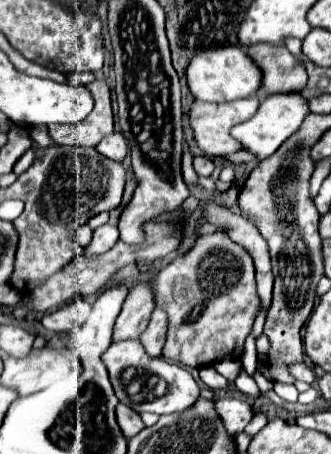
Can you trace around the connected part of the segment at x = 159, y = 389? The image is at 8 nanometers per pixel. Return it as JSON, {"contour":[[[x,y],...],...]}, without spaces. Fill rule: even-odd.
{"contour":[[[139,340],[113,342],[103,354],[103,362],[109,370],[109,378],[119,402],[137,412],[173,414],[191,408],[199,398],[197,380],[185,368],[171,364],[163,358],[151,358],[139,344]]]}

